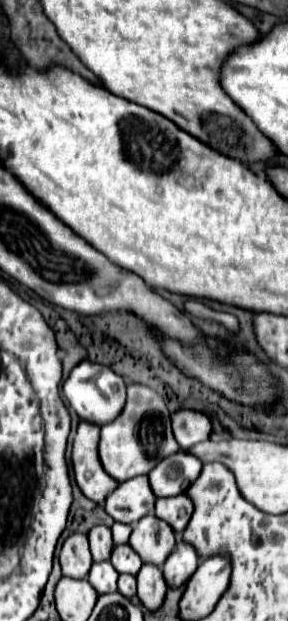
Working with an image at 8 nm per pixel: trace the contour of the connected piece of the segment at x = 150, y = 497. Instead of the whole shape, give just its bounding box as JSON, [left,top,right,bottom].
[105,477,157,523]

